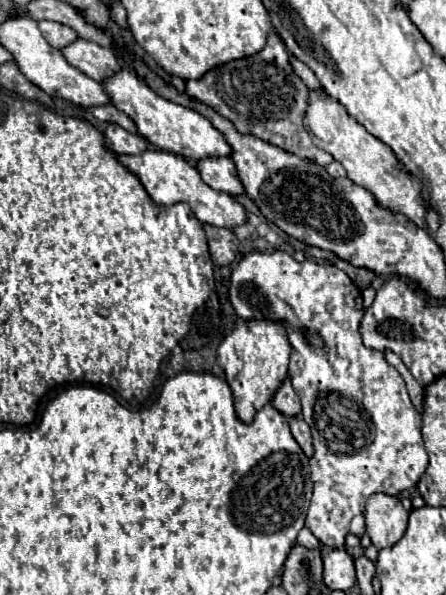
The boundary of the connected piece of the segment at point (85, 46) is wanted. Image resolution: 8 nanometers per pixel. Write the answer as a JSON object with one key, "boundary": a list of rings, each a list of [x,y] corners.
{"boundary":[[[77,39],[61,51],[73,67],[79,67],[85,75],[99,83],[121,71],[121,65],[111,49],[105,49],[87,39]]]}

